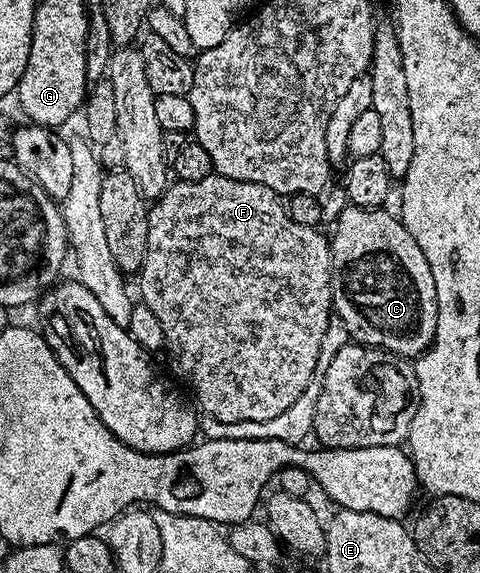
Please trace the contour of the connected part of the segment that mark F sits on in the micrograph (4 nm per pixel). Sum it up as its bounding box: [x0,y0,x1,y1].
[140,175,333,422]

